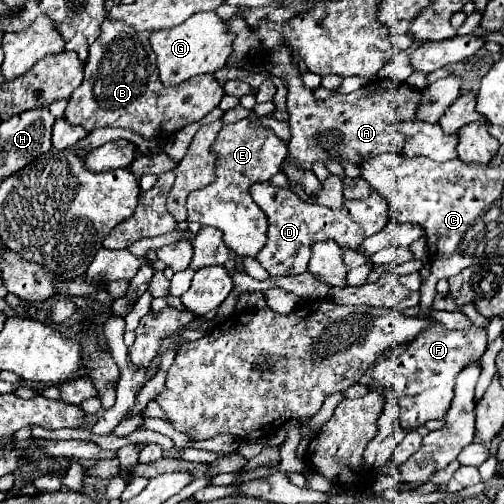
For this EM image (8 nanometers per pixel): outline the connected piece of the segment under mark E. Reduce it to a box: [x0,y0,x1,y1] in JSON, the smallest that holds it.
[186,120,288,256]

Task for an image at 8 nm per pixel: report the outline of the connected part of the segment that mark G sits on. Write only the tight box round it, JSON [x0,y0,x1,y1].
[150,12,236,86]

